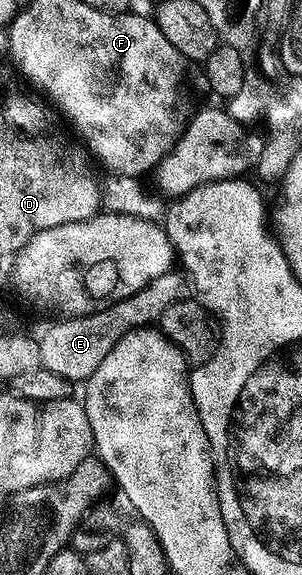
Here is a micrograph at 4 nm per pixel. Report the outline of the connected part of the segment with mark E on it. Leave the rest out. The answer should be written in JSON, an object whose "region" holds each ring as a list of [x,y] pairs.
{"region":[[[171,270],[160,274],[148,286],[141,288],[134,296],[116,302],[99,312],[87,316],[58,318],[43,330],[37,337],[38,359],[41,367],[52,370],[52,374],[60,374],[60,378],[68,378],[72,382],[85,382],[106,357],[108,350],[116,344],[123,333],[131,331],[143,322],[157,322],[172,306],[172,302],[180,302],[191,295],[192,285],[181,271]]]}

